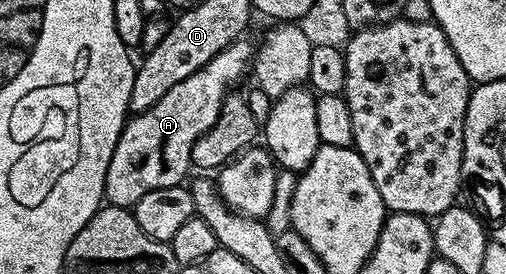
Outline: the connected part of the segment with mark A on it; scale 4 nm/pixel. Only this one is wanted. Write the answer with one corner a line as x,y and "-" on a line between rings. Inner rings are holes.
248,38
235,40
222,50
206,66
202,66
190,78
178,82
166,90
154,106
145,112
137,112
125,123
122,134
114,146
110,166
106,170
104,200
113,208
131,209
150,190
162,190
166,186
184,184
184,175
192,168
192,147
194,142
218,118
218,110
224,97
240,79
250,72
254,59
254,44

